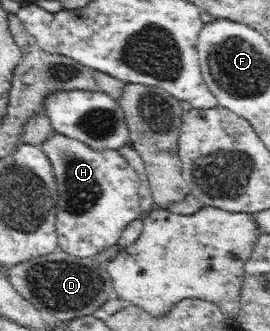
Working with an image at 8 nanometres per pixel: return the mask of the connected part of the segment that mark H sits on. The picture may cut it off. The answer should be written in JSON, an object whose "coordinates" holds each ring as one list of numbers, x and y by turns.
{"coordinates":[[55,132,41,143,42,151,51,161,57,177,59,200,57,201,57,233,58,243,62,251,79,258,97,257,101,251,118,243,120,234,135,219,145,216,140,204,140,182,136,170,124,159,117,150,90,149,84,142,76,138,66,137]]}

